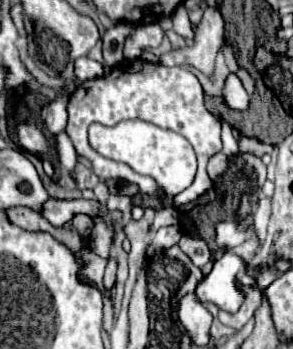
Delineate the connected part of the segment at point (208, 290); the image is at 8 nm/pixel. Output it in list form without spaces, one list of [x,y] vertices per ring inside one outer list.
[[[225,252],[215,260],[211,274],[197,284],[195,296],[201,302],[213,302],[227,312],[237,312],[243,304],[243,294],[235,286],[239,272],[245,272],[245,262],[233,252]]]

